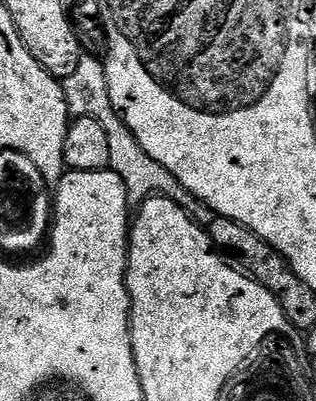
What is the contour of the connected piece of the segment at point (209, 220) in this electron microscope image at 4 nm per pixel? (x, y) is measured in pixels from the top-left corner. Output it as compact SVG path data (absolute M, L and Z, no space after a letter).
M82 56L79 67L75 67L70 77L64 78L63 88L67 107L74 118L90 117L103 126L103 131L107 131L107 143L111 146L109 168L119 175L119 179L123 179L129 192L130 202L140 203L149 197L166 197L179 203L179 207L183 207L183 211L187 211L187 215L191 215L191 219L198 225L208 227L213 224L215 215L211 207L207 207L207 203L203 203L198 197L187 192L179 183L179 179L175 179L175 175L167 171L167 167L155 163L155 159L151 159L151 155L143 151L139 139L135 139L135 135L126 127L125 121L117 113L117 108L111 103L105 63L100 56L98 58Z

